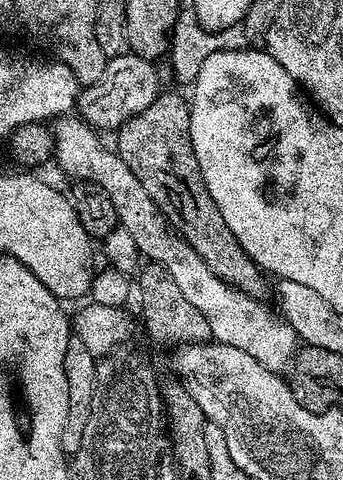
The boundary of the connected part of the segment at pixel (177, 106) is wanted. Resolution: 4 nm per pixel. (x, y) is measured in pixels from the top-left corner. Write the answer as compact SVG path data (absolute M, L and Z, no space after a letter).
M161 91L157 100L150 102L150 106L142 110L142 114L125 122L114 137L116 137L114 151L127 166L130 166L130 170L138 176L143 189L154 200L155 205L172 224L173 229L194 248L195 253L202 258L203 262L206 262L206 266L213 271L214 275L248 296L259 297L260 291L264 288L265 273L244 253L238 238L234 238L230 226L226 226L226 218L222 218L222 210L218 210L214 198L210 198L210 190L206 190L206 182L200 173L198 158L194 158L194 146L190 142L189 101L185 97L183 100L176 92Z

